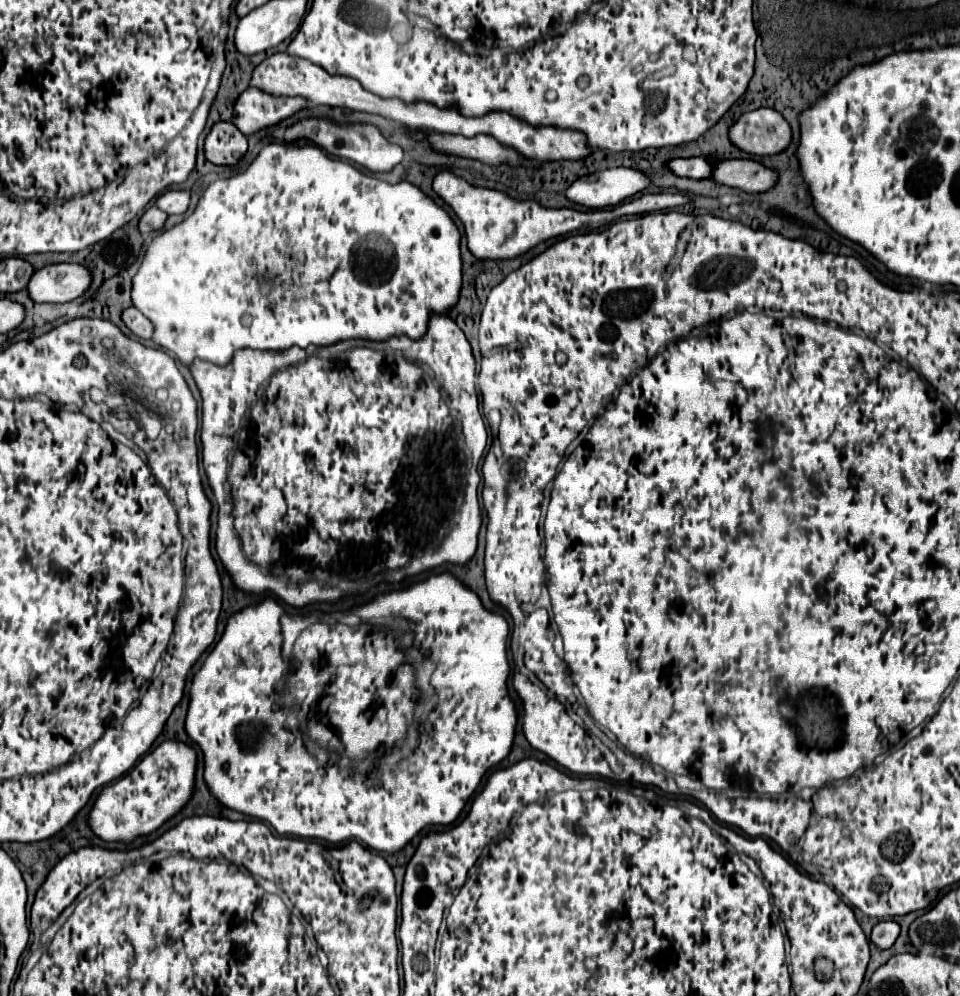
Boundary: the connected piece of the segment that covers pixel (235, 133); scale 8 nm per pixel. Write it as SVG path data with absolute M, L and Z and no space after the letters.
M228 121L214 123L204 141L204 155L216 165L236 165L246 149L246 137Z

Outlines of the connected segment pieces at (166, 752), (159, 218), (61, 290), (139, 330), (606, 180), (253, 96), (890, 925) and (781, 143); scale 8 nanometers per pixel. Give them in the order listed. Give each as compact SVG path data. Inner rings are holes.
M164 741L144 755L118 781L106 785L90 811L90 827L104 841L130 843L138 835L156 831L166 819L178 813L194 791L196 751L178 741Z
M148 207L146 211L144 211L144 215L140 217L140 223L138 223L138 227L140 227L140 233L142 235L148 235L150 231L156 231L156 229L160 229L162 225L164 225L164 221L166 221L166 213L164 211L160 211L158 207Z
M76 263L46 265L34 271L28 281L28 295L34 303L68 303L80 297L90 285L90 271Z
M128 307L122 311L122 321L124 325L140 339L150 339L152 337L152 323L134 307Z
M616 167L592 173L590 177L576 179L566 189L566 197L572 203L590 209L602 209L622 203L626 197L646 189L648 185L650 181L644 173L628 167Z
M246 89L234 103L232 123L244 133L254 133L268 125L276 125L290 117L298 109L306 107L308 101L300 97L272 97L260 89Z
M880 921L874 925L870 939L878 949L890 949L898 933L900 933L900 925L896 921Z
M756 109L744 113L730 129L730 143L744 153L774 155L788 147L792 139L790 125L774 109Z

